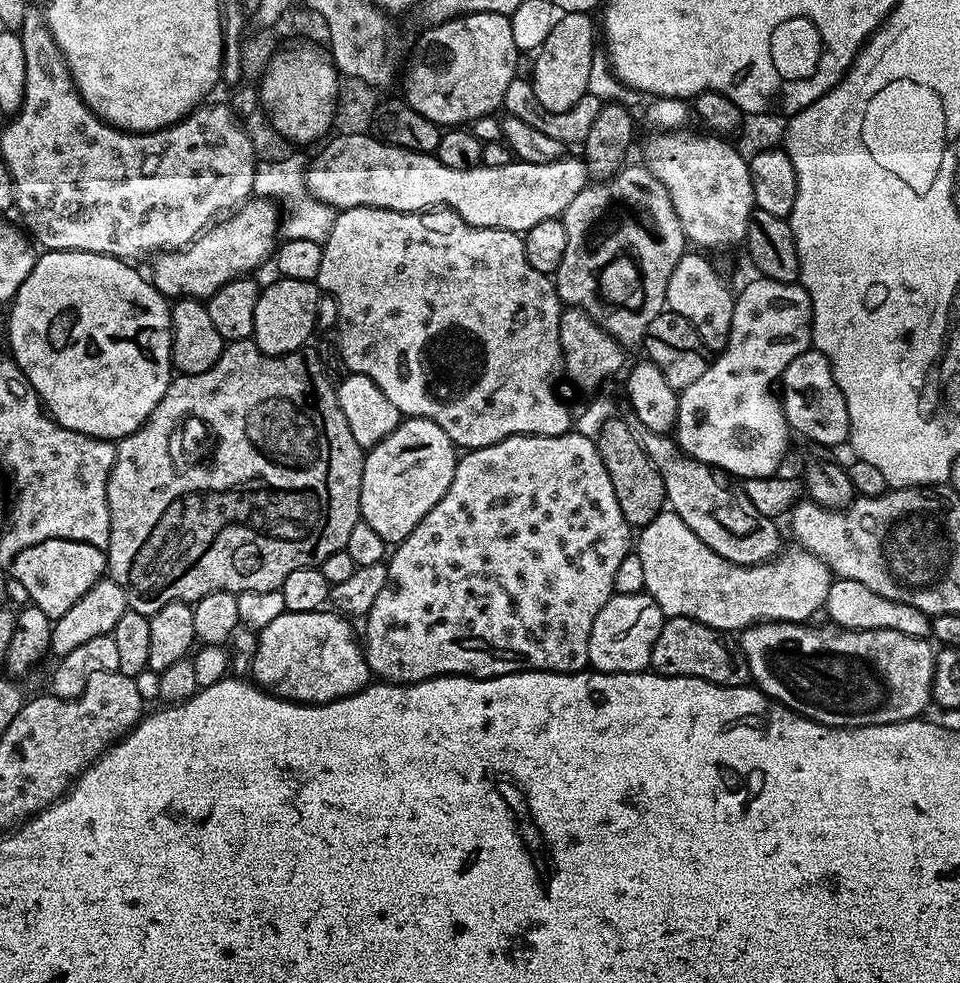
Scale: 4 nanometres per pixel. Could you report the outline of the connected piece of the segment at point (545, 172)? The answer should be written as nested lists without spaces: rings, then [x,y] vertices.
[[[352,132],[349,136],[333,135],[323,145],[325,148],[317,154],[313,164],[311,161],[306,172],[308,193],[315,200],[326,202],[337,210],[381,208],[399,212],[423,212],[443,206],[456,212],[475,228],[497,228],[523,234],[530,230],[530,226],[538,226],[538,222],[563,217],[566,206],[570,206],[570,202],[574,202],[574,198],[578,198],[580,191],[590,182],[588,167],[584,165],[583,159],[576,157],[575,160],[572,154],[565,154],[561,160],[554,162],[531,164],[516,160],[506,166],[481,164],[479,168],[470,170],[453,170],[450,166],[442,166],[435,154],[402,150],[398,146],[383,144],[375,135],[367,135],[363,136],[360,132]]]

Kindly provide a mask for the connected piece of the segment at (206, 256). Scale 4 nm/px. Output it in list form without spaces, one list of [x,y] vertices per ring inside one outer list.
[[[249,198],[227,218],[217,219],[191,244],[175,252],[159,253],[151,261],[152,284],[169,298],[204,300],[213,296],[226,282],[252,274],[267,256],[269,259],[275,253],[281,219],[281,213],[273,201]]]

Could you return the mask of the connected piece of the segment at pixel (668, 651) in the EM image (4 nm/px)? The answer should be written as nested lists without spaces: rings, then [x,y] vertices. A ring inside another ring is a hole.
[[[681,616],[665,619],[658,642],[654,642],[650,668],[660,676],[702,678],[727,688],[743,688],[750,680],[750,666],[735,639],[719,632],[717,628]]]

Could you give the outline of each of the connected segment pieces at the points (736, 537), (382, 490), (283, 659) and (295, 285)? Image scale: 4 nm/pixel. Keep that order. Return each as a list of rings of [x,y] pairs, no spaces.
[[[630,410],[623,413],[622,419],[638,438],[642,450],[646,450],[652,465],[659,470],[667,507],[676,512],[678,518],[682,518],[682,522],[686,522],[686,526],[690,526],[690,530],[694,530],[694,534],[714,550],[714,554],[735,564],[765,564],[781,551],[777,521],[766,514],[758,514],[743,491],[736,489],[735,492],[727,472],[691,460],[680,451],[671,435],[646,430]]]
[[[421,416],[401,419],[400,425],[390,434],[386,434],[382,442],[367,449],[360,487],[361,520],[364,520],[366,526],[370,526],[381,536],[385,545],[401,544],[410,534],[410,530],[414,530],[414,526],[418,526],[418,522],[422,522],[422,518],[426,518],[426,514],[430,514],[430,510],[434,510],[434,506],[442,502],[442,494],[450,490],[450,482],[454,482],[457,459],[456,445],[452,443],[450,434],[446,434],[446,430],[438,426],[438,422]]]
[[[335,610],[318,612],[283,612],[270,622],[270,626],[259,629],[256,637],[256,652],[250,657],[251,679],[265,692],[292,700],[296,704],[329,704],[352,696],[367,688],[370,683],[368,663],[364,657],[358,632],[351,628],[349,621]]]
[[[276,278],[273,284],[264,284],[260,289],[258,306],[254,306],[254,330],[251,339],[271,356],[299,352],[312,336],[316,319],[320,316],[322,293],[313,281],[294,278]]]

